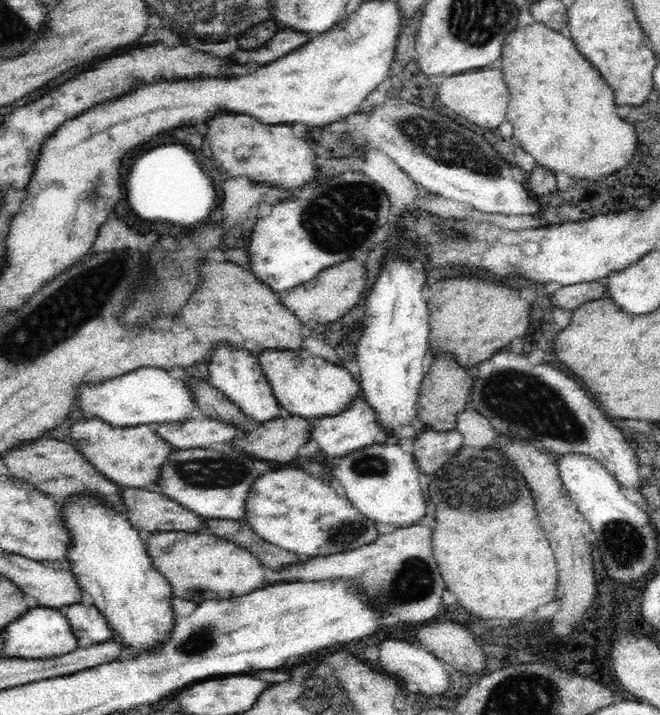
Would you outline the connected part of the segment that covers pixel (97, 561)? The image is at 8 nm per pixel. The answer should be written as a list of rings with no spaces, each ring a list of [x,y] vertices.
[[[72,495],[62,503],[63,523],[71,533],[71,546],[67,550],[67,560],[71,571],[75,573],[82,591],[94,599],[94,606],[100,609],[108,626],[114,632],[114,638],[124,648],[124,655],[143,654],[163,647],[175,626],[175,613],[171,607],[173,599],[171,584],[167,578],[154,568],[147,545],[140,538],[127,517],[120,511],[112,510],[110,505],[98,502],[92,495]]]

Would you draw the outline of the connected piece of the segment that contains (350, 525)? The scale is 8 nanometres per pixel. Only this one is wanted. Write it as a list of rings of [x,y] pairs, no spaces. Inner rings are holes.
[[[276,468],[260,475],[247,496],[246,516],[243,521],[264,540],[298,556],[328,556],[346,552],[370,544],[380,536],[375,521],[364,516],[334,482],[322,482],[303,469],[296,468]]]

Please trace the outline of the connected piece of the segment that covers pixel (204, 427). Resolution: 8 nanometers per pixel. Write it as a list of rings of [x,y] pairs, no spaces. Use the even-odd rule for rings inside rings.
[[[205,416],[204,420],[188,418],[184,422],[168,422],[156,430],[174,449],[210,448],[233,442],[240,430],[227,422]]]

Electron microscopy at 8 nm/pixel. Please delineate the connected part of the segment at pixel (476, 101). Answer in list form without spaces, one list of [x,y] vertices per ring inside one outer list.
[[[477,68],[458,74],[458,76],[448,76],[438,88],[440,102],[446,108],[450,108],[458,116],[482,128],[496,128],[504,122],[504,116],[508,110],[509,91],[503,79],[503,72],[498,68]]]

